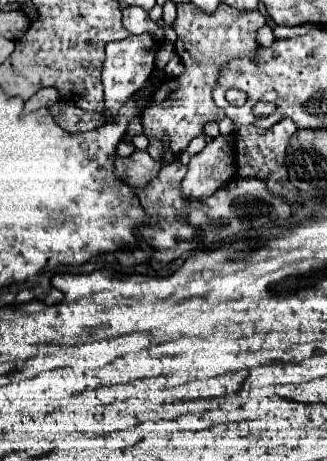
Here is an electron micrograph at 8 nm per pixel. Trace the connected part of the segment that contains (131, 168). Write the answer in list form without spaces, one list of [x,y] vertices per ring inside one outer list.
[[[135,149],[129,157],[115,157],[115,173],[129,187],[145,187],[157,173],[161,171],[161,163],[157,163],[147,151]]]

